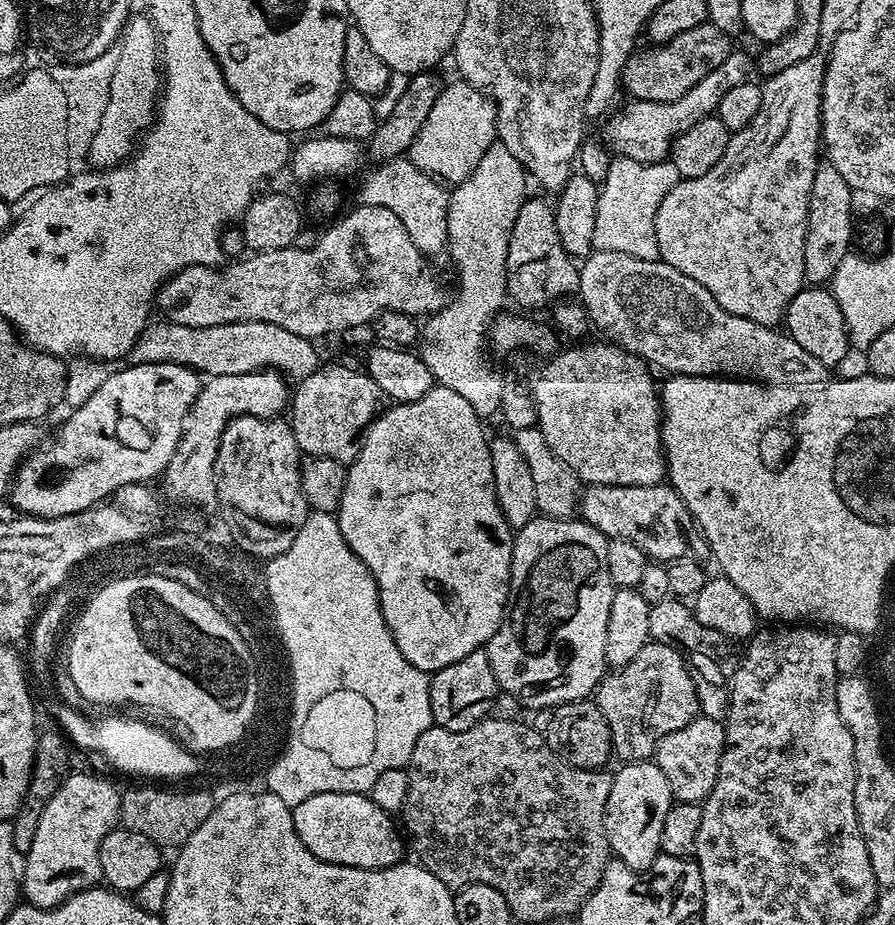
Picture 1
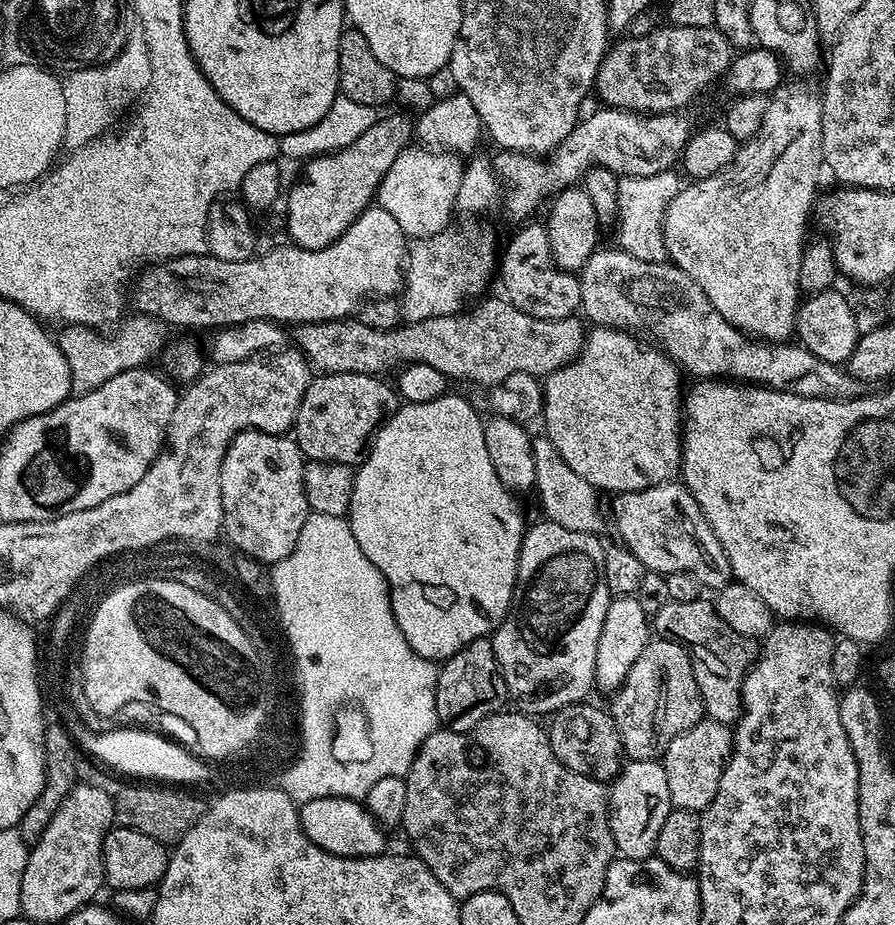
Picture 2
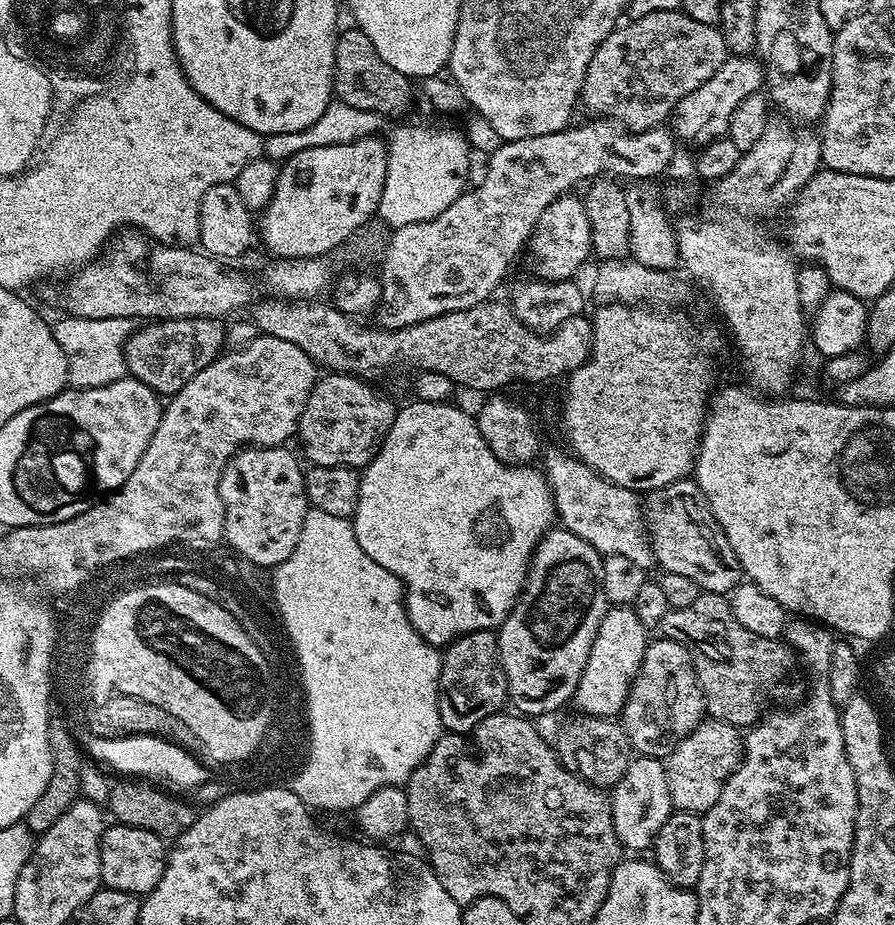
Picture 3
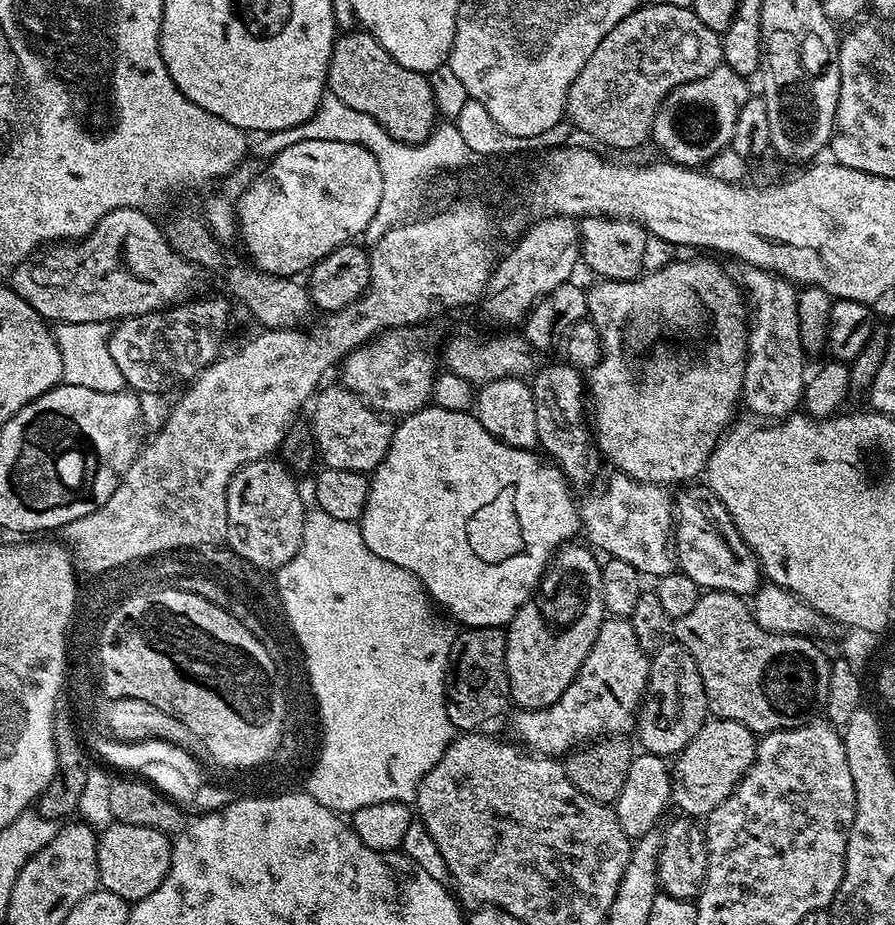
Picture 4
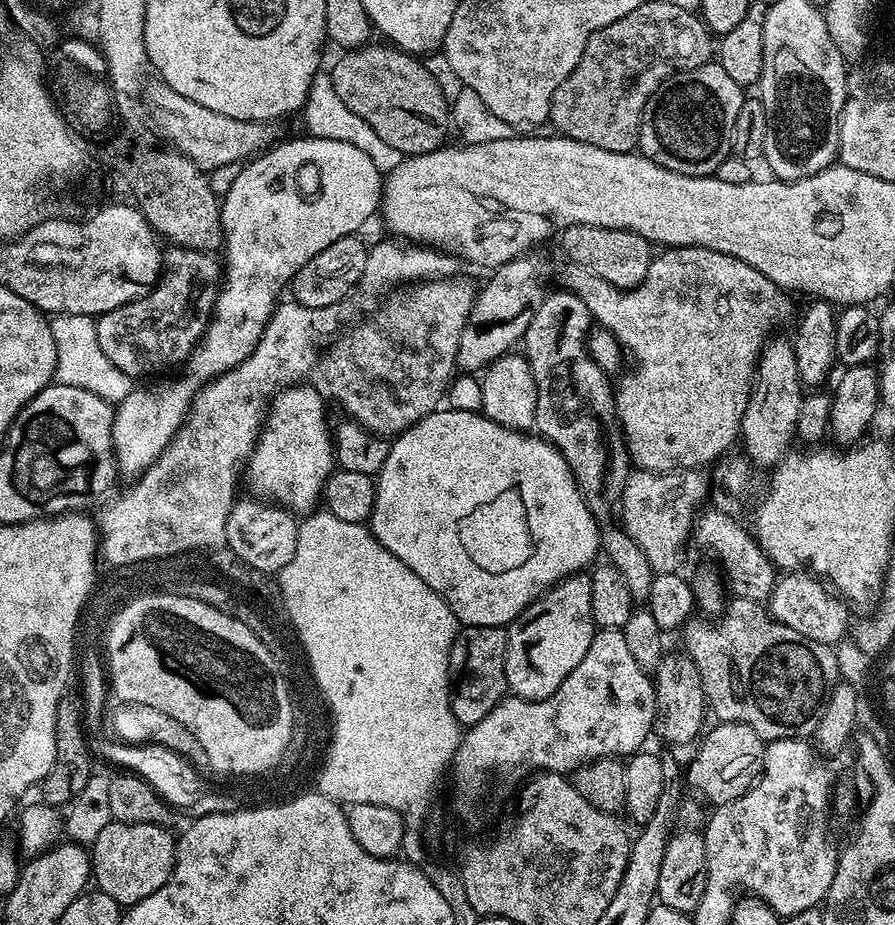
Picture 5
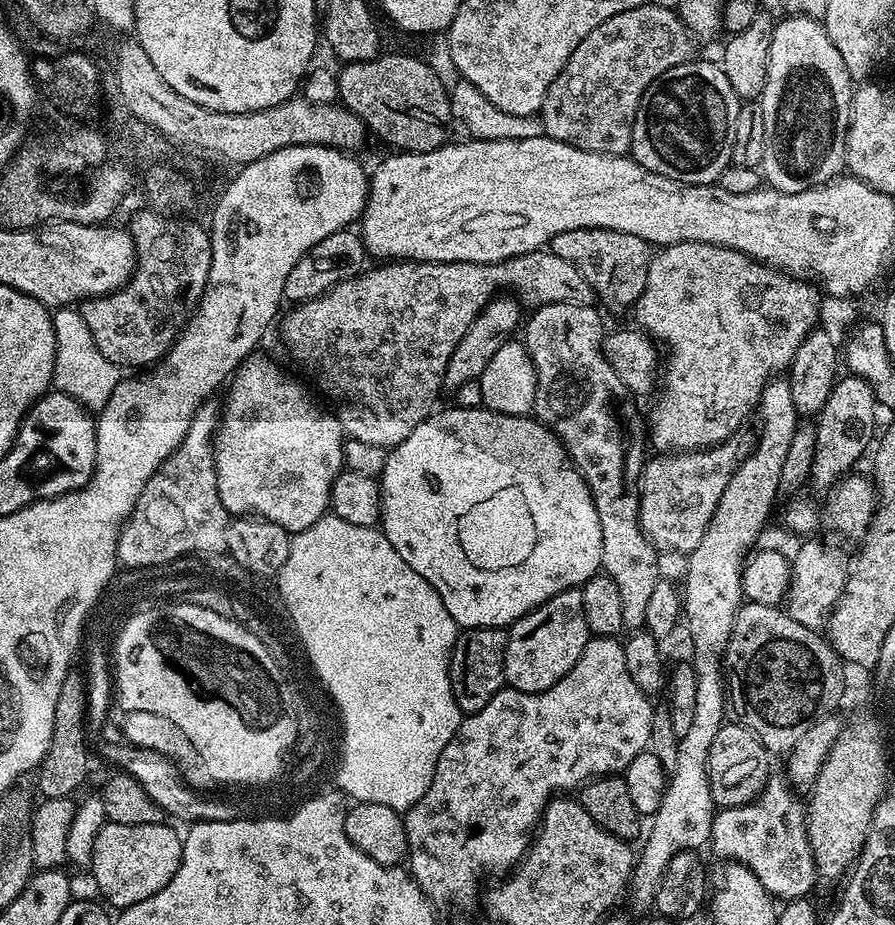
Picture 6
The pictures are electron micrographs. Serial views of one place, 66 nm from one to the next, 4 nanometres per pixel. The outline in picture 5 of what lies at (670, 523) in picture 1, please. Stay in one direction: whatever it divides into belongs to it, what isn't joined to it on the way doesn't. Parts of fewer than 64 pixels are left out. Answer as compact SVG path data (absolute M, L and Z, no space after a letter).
M705 507L697 515L694 525L694 540L697 540L706 551L712 552L716 560L724 567L723 579L726 588L735 598L746 598L747 600L767 601L772 588L778 579L778 569L772 559L760 549L756 543L755 535L750 534L731 516L720 508Z

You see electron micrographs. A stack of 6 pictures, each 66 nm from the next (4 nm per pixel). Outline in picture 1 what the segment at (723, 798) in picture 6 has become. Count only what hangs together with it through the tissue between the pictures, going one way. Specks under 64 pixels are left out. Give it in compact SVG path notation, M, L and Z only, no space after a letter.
M700 714L689 724L682 726L682 730L674 730L674 734L666 734L666 738L658 742L654 762L658 770L666 774L666 782L670 782L673 801L681 804L700 804L708 797L710 790L714 790L723 753L723 723Z

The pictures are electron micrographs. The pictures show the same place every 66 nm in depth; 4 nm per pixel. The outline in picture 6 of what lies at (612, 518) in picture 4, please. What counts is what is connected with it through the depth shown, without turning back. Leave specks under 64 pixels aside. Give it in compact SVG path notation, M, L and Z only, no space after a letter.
M737 434L725 440L722 447L702 448L694 452L656 454L653 455L653 460L651 457L645 463L644 473L640 476L640 525L657 553L677 552L680 558L684 558L694 550L694 546L698 546L698 542L702 542L702 534L706 534L714 510L730 478L736 473L737 462L743 460L749 451L750 440L747 440L744 434Z

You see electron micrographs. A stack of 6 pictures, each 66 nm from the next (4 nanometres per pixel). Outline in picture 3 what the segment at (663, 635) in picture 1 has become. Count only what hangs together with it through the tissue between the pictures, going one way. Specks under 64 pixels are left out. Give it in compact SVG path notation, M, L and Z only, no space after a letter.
M701 591L691 606L669 608L662 618L659 631L669 640L688 645L698 682L704 691L704 706L707 715L713 720L721 720L733 724L735 728L747 730L765 715L769 707L767 704L771 700L776 706L792 706L801 699L800 676L796 673L798 657L795 651L783 639L771 640L758 634L750 634L750 630L746 630L746 626L742 626L734 618L732 607L721 593Z

